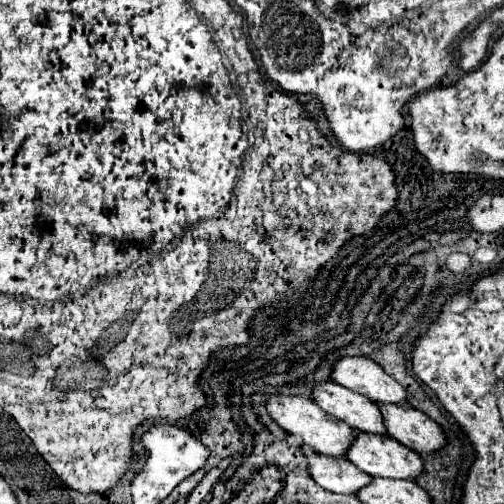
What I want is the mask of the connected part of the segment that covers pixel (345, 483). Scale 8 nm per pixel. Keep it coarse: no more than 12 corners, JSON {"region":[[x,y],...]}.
{"region":[[308,454],[312,478],[330,492],[358,494],[372,476],[348,460]]}

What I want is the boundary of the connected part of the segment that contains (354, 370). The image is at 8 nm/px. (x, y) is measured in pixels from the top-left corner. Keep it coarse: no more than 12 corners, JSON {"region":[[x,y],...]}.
{"region":[[346,356],[332,380],[376,404],[408,406],[408,392],[374,360]]}

